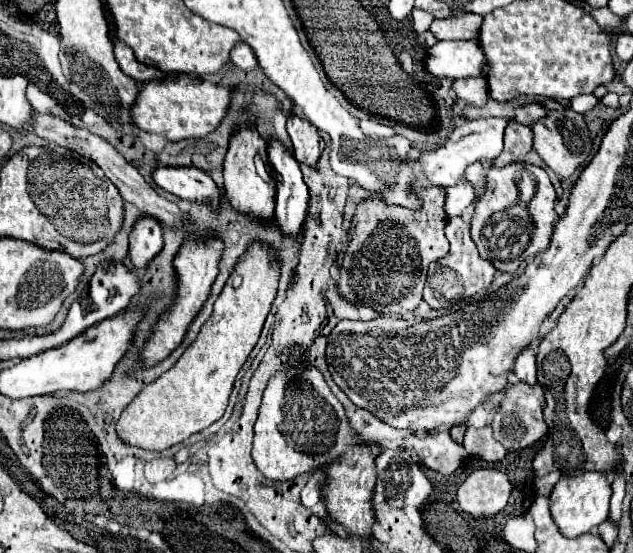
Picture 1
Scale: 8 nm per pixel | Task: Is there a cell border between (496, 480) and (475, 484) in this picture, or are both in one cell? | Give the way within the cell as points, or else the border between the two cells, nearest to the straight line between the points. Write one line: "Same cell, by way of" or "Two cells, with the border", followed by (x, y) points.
Same cell, by way of (486, 484)

